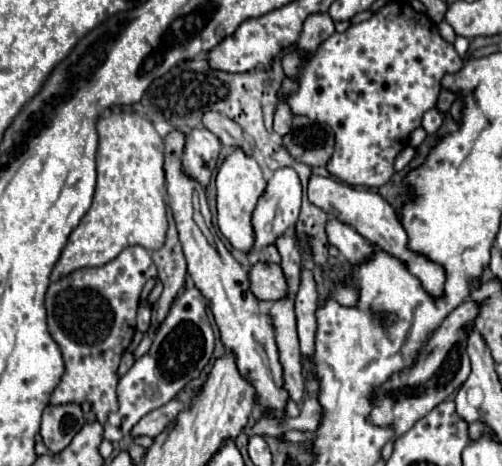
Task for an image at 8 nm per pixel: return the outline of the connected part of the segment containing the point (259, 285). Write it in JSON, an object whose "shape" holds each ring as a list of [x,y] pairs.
{"shape":[[[257,262],[249,270],[249,288],[259,300],[279,300],[287,280],[283,280],[283,270],[279,264]]]}

